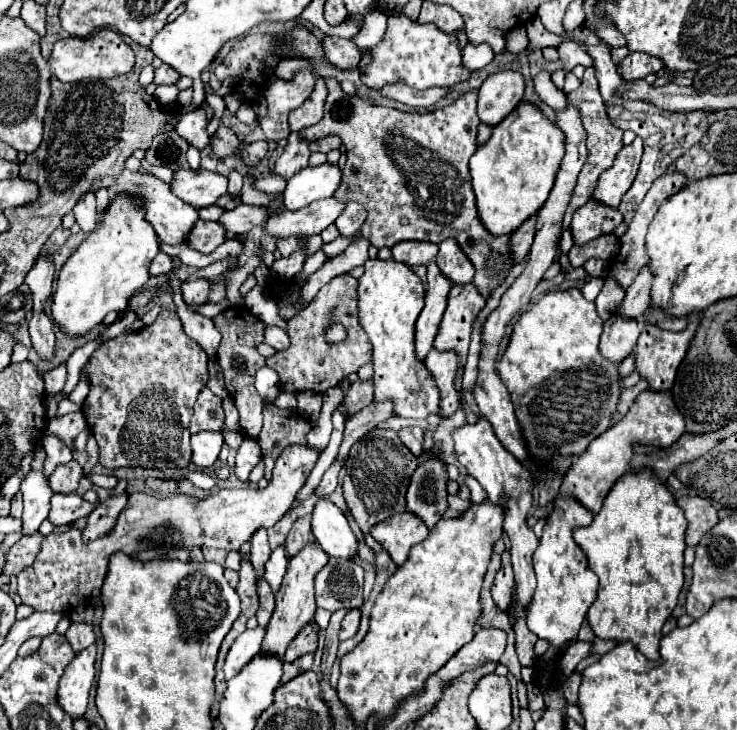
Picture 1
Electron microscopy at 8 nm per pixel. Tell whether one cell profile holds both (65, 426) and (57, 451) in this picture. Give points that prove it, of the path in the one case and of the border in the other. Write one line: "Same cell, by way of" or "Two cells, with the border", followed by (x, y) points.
Two cells, with the border (45, 434), (58, 435), (73, 451)

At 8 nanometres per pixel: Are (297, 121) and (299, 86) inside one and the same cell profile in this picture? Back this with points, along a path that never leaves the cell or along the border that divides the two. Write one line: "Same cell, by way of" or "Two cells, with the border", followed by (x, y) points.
Two cells, with the border (293, 132), (288, 122), (290, 112), (303, 105), (303, 102), (312, 94), (315, 87), (315, 78), (317, 77)

